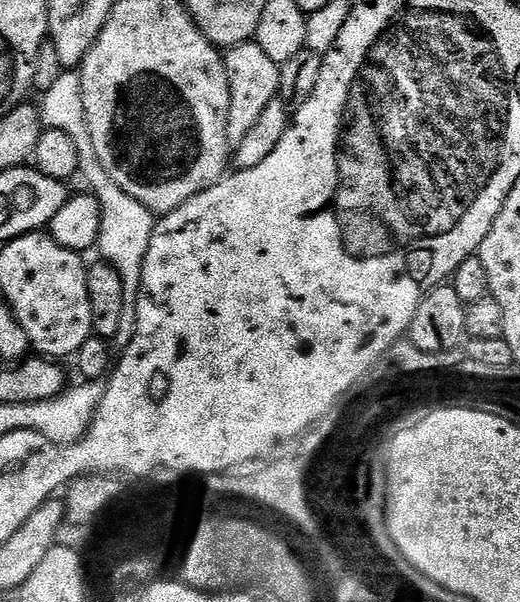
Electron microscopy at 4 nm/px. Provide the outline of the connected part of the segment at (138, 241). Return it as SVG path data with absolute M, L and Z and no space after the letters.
M64 71L52 88L43 93L42 104L39 105L40 118L50 118L51 127L64 131L77 145L79 177L84 178L90 186L89 191L95 195L101 206L101 232L97 238L96 246L100 250L99 257L108 265L113 266L122 276L124 289L124 303L122 304L121 322L118 332L110 340L115 353L121 354L130 346L131 340L137 332L137 308L142 289L142 264L146 260L146 248L150 248L150 236L154 232L157 219L145 206L138 204L134 196L122 192L118 184L114 184L106 168L98 159L98 152L94 149L94 142L90 137L89 125L86 124L85 101L82 100L82 86L79 73Z

